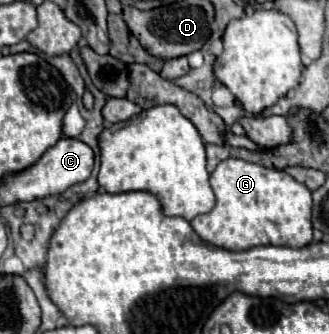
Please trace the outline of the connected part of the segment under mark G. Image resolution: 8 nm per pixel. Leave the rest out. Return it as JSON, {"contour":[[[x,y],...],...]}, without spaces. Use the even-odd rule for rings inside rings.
{"contour":[[[230,158],[222,160],[216,170],[210,174],[210,184],[216,194],[216,206],[202,216],[196,216],[190,224],[208,244],[226,248],[226,250],[248,250],[262,244],[302,248],[312,242],[312,192],[304,184],[296,182],[290,174],[278,168],[264,168],[246,160]]]}

